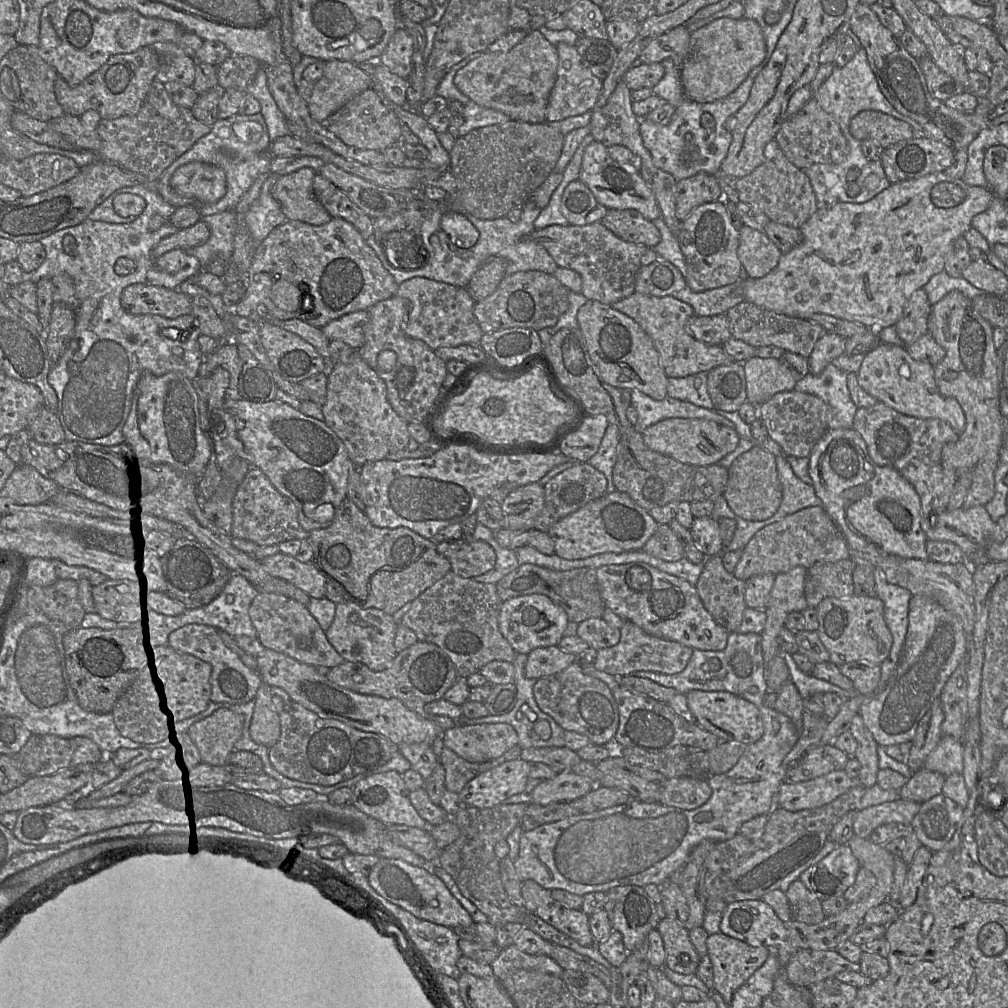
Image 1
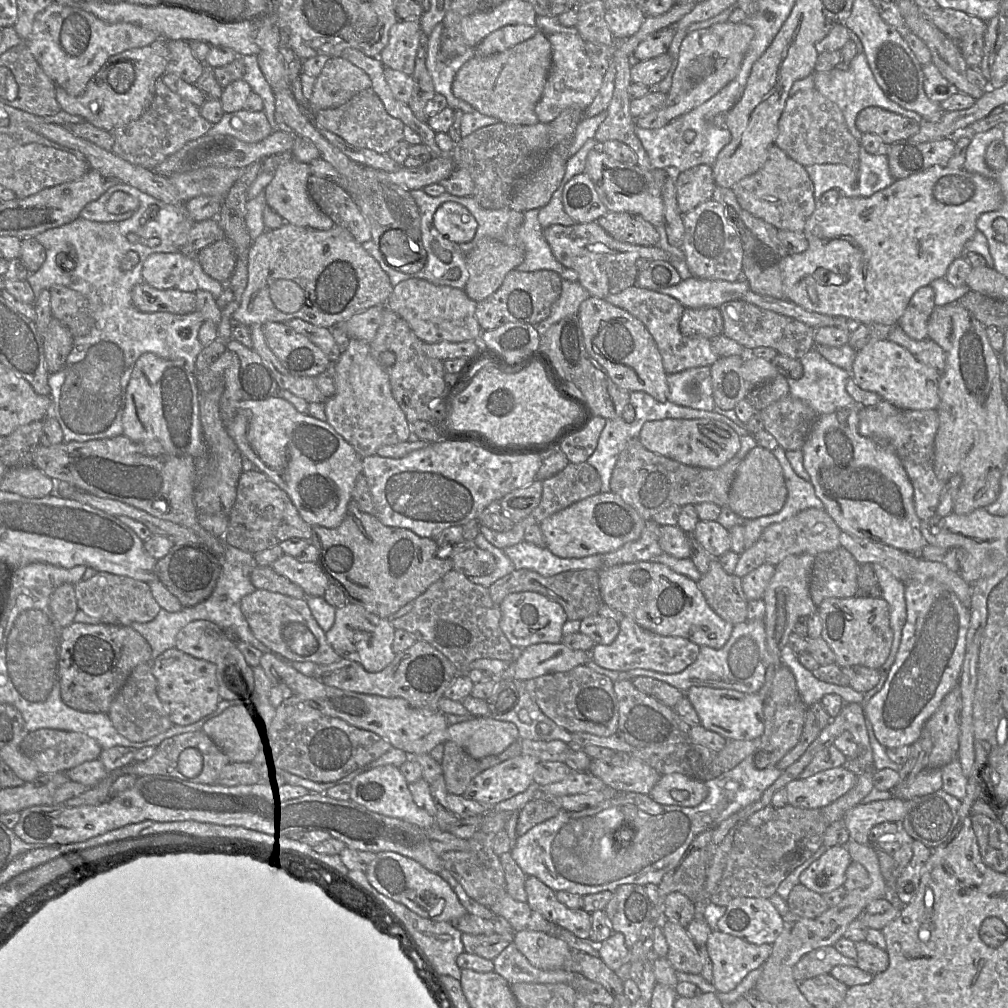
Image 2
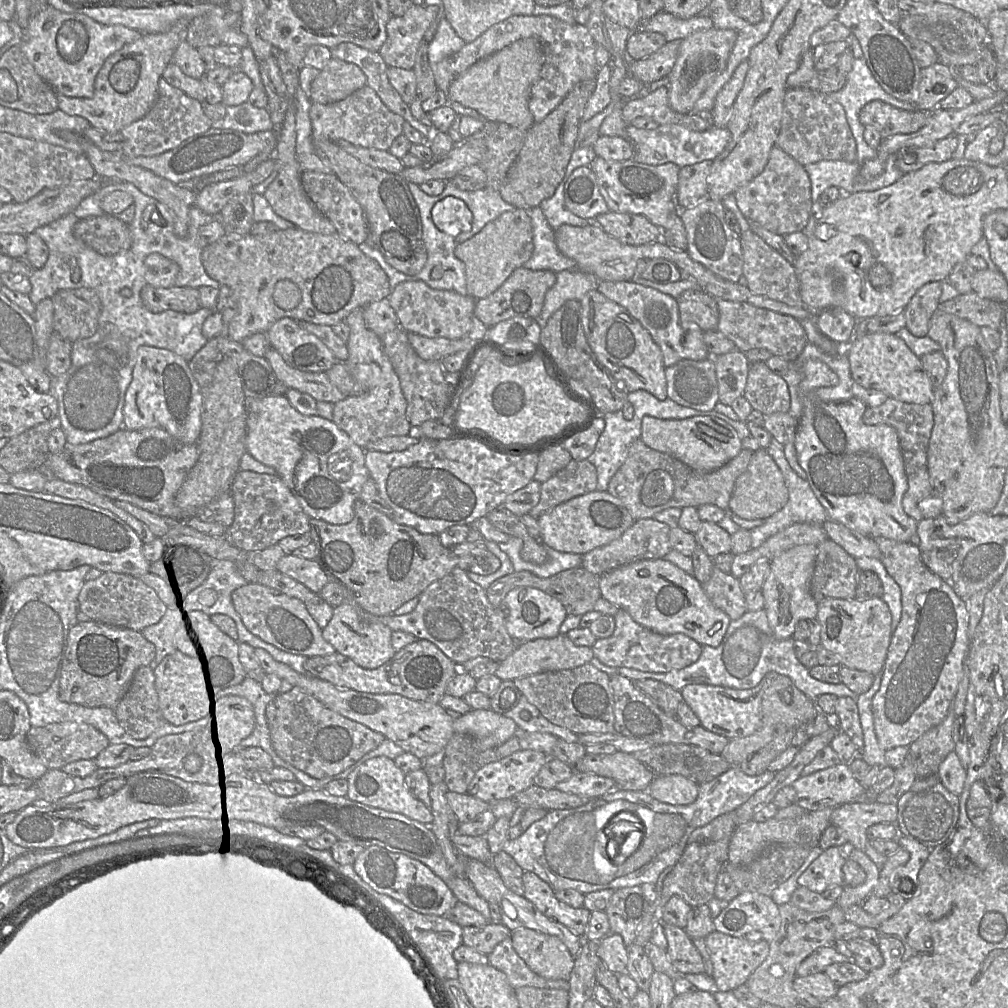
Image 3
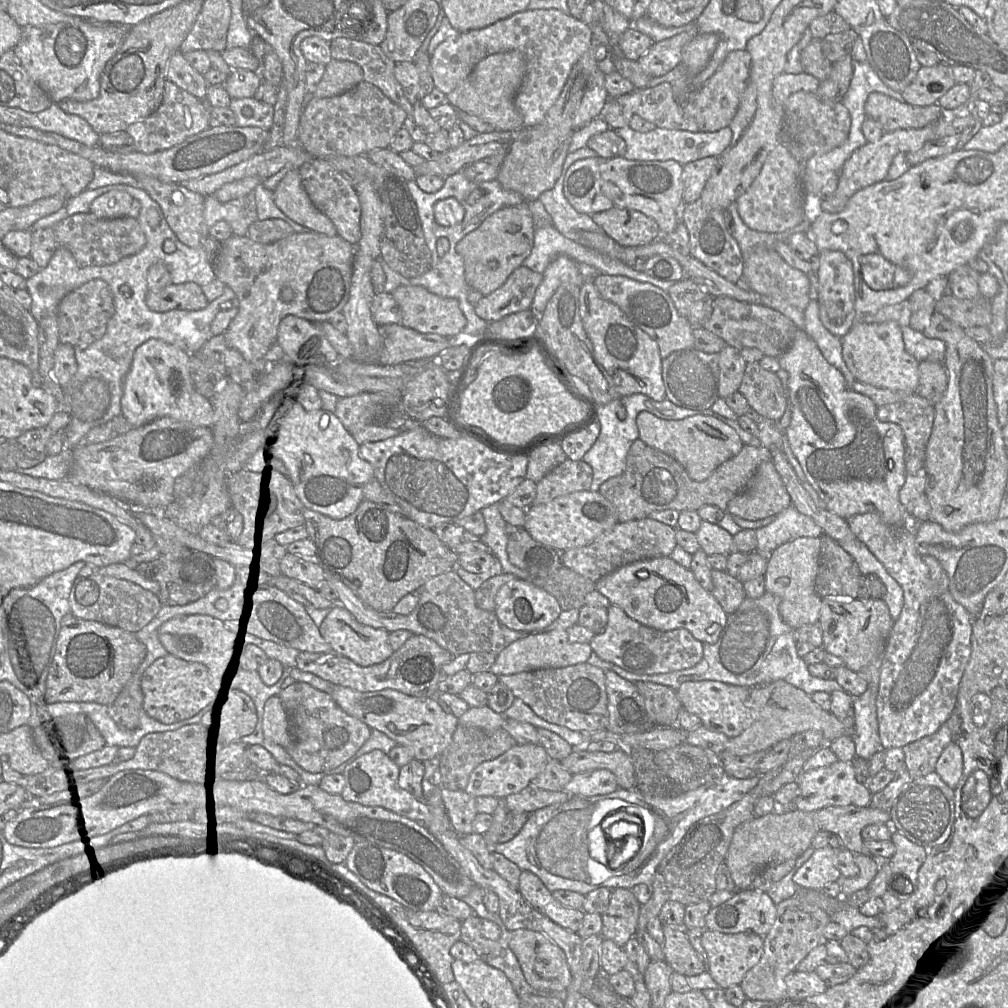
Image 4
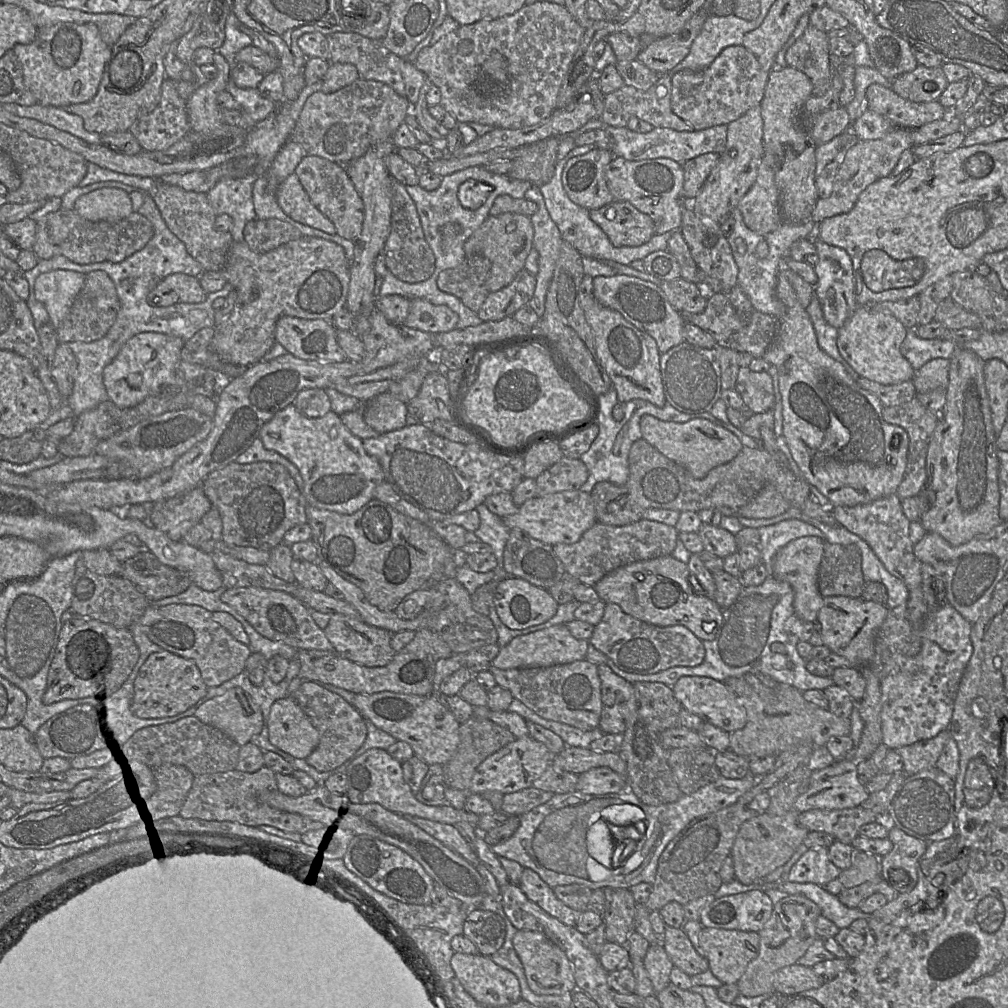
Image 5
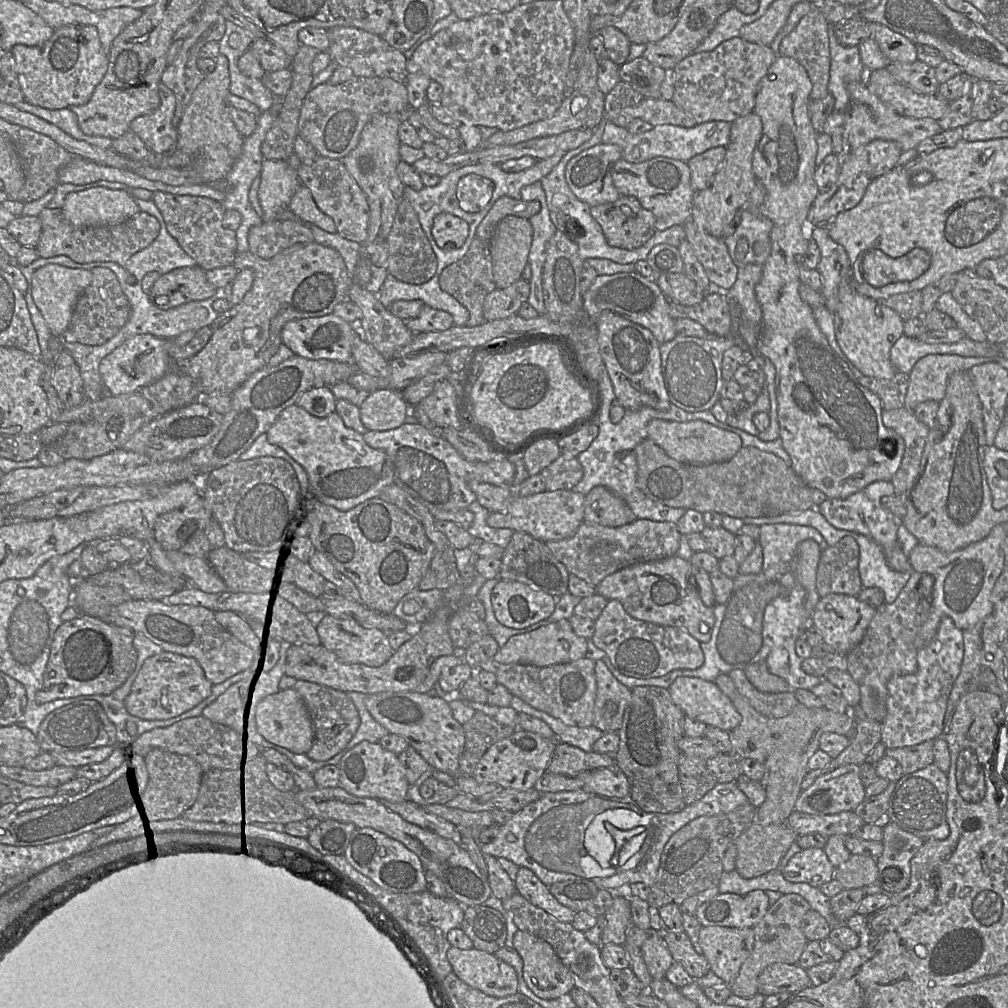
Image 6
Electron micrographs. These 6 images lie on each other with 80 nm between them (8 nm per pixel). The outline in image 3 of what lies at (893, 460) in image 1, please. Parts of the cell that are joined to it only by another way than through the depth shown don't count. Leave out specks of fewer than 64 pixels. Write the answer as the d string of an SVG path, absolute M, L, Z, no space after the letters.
M888 398L887 401L880 406L867 407L863 414L863 422L866 425L890 425L897 431L908 480L908 489L903 496L902 505L904 511L910 517L920 522L924 518L918 509L918 503L924 498L934 494L928 472L928 447L934 427L932 404L906 403Z

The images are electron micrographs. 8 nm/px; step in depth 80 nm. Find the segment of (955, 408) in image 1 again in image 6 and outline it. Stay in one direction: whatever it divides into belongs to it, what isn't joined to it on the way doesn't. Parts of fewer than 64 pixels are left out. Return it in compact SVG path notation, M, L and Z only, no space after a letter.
M845 278L839 285L838 306L834 312L836 340L850 362L864 376L877 379L891 379L898 372L890 361L890 351L902 336L904 321L893 309L878 300L856 292L851 278Z

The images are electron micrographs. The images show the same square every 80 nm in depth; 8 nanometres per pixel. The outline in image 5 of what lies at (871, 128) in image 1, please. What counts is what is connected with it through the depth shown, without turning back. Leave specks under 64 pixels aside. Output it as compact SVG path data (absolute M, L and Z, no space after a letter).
M871 84L866 91L868 110L887 118L895 128L917 129L941 120L950 112L938 100L916 103L900 97L892 88Z

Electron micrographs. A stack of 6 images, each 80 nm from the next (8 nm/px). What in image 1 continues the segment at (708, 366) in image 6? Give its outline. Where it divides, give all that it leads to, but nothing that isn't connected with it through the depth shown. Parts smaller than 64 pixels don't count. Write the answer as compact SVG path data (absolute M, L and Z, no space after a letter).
M708 372L685 377L668 377L667 396L690 402L696 406L714 409L707 389Z

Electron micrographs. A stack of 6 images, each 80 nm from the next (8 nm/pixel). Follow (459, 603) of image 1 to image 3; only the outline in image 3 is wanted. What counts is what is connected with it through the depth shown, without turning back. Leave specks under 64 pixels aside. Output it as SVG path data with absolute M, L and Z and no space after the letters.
M453 568L434 580L419 595L416 607L404 615L375 616L364 614L368 621L379 621L392 631L405 631L416 639L435 644L456 665L475 657L487 657L496 662L507 658L514 650L513 638L505 627L505 611L493 606L486 591L467 577L467 572Z

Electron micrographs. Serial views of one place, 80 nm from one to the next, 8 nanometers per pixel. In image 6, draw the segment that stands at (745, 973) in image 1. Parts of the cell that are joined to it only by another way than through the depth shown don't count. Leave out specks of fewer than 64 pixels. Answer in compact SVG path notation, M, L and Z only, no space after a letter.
M702 926L699 945L710 970L729 986L752 952L754 932L752 928Z

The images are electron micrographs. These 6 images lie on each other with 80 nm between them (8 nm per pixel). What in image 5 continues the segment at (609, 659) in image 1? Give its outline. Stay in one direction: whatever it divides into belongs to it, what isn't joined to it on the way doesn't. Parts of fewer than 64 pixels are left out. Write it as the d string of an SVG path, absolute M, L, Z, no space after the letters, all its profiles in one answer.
M606 604L602 620L589 639L621 670L635 674L654 674L673 667L695 667L705 658L703 642L681 625L657 626L626 614L617 604Z

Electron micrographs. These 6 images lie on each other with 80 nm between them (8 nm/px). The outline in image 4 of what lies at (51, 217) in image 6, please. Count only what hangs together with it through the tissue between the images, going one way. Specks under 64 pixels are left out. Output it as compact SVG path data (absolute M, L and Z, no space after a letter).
M77 213L66 217L53 227L31 230L30 257L39 268L45 268L58 247L68 249L81 267L114 264L138 253L146 244L145 234L137 220L129 216L106 219L94 214Z

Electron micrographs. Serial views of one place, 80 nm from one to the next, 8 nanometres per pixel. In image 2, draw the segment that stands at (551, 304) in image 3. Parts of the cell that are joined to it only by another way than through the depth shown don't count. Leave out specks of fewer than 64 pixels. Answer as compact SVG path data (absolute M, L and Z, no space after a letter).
M562 280L562 291L558 300L553 304L549 317L535 327L542 336L553 324L569 315L577 315L581 303L590 297L590 293L579 281Z

